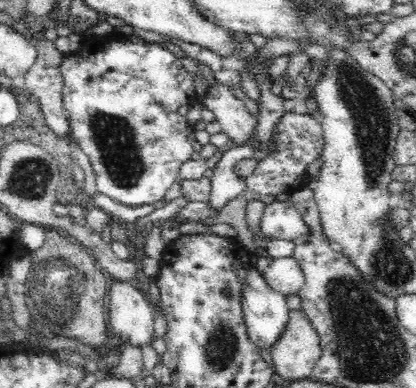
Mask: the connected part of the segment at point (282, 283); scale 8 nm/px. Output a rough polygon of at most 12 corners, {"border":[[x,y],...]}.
{"border":[[274,258],[262,272],[266,283],[285,296],[304,286],[298,260]]}

